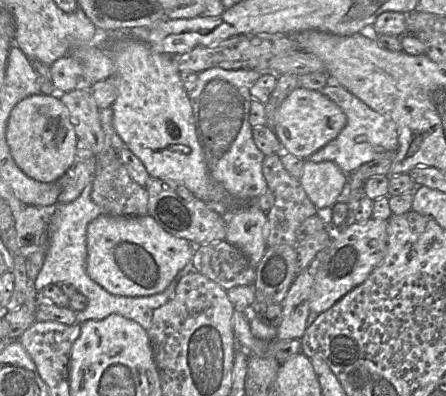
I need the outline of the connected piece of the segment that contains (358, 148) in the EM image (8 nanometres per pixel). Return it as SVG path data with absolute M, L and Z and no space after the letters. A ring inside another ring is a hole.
M329 77L328 84L318 91L341 108L347 117L347 121L345 127L335 139L311 154L307 160L316 163L332 161L344 173L349 174L359 166L380 157L381 154L398 149L397 127L390 118L370 108Z

